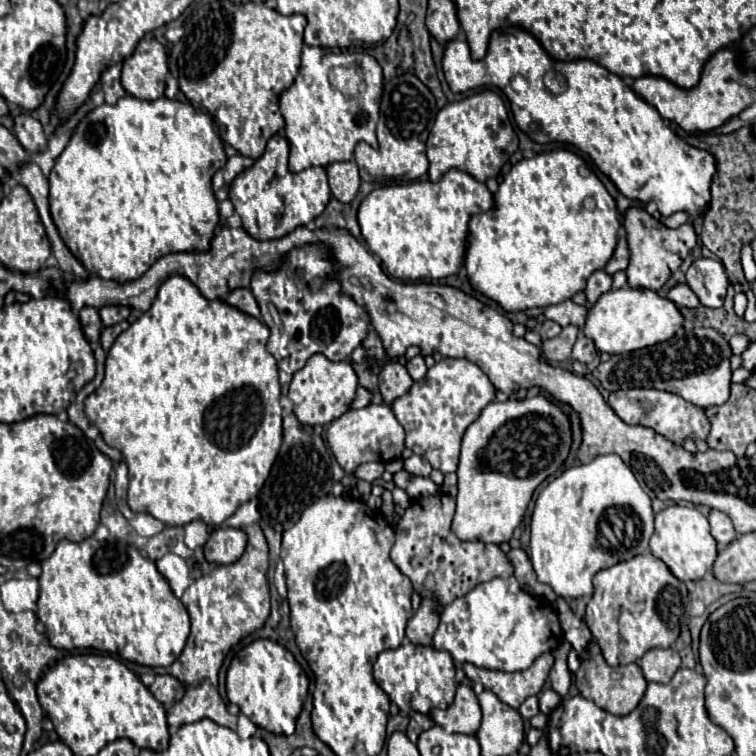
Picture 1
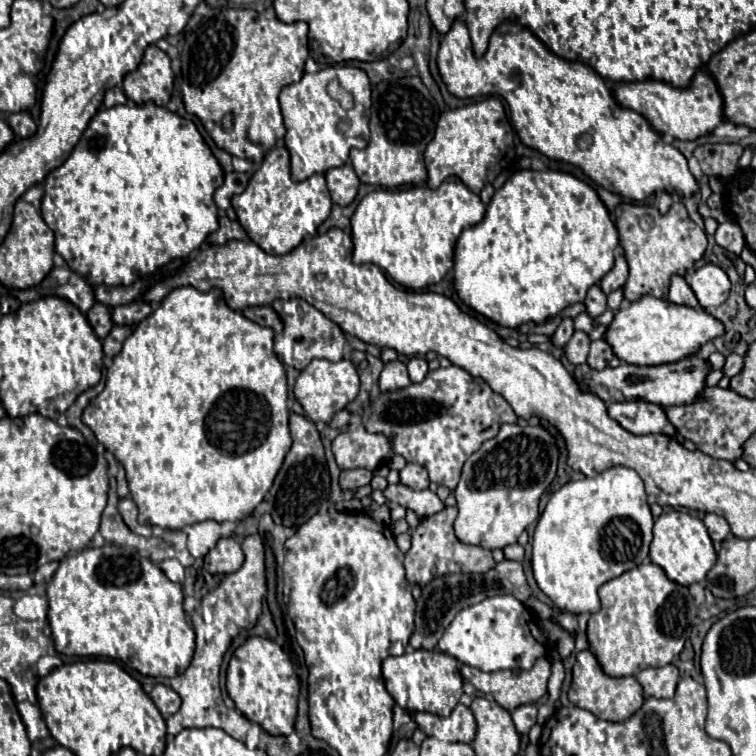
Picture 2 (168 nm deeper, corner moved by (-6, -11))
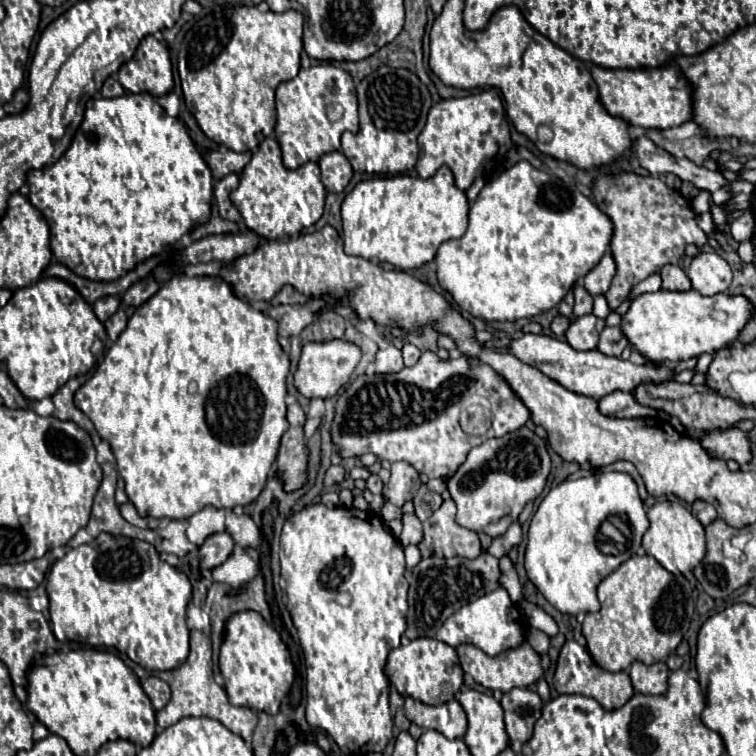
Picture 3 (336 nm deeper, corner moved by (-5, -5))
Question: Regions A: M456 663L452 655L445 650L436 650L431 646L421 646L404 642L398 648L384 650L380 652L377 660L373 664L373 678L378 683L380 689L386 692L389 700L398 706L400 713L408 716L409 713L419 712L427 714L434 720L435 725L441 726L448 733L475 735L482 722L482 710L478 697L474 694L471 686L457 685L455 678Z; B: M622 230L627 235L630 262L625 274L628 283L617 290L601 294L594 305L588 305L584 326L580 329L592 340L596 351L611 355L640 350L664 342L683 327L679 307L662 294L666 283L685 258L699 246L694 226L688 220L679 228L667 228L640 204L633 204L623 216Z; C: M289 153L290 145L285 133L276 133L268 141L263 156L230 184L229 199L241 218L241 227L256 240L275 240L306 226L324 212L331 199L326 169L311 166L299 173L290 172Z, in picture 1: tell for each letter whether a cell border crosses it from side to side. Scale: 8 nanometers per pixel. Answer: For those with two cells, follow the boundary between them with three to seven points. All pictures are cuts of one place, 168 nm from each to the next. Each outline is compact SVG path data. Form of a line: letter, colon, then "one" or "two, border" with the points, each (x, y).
A: two, border (457, 685), (454, 699), (445, 708), (435, 707), (429, 714)
B: two, border (627, 285), (646, 287), (661, 292)
C: one

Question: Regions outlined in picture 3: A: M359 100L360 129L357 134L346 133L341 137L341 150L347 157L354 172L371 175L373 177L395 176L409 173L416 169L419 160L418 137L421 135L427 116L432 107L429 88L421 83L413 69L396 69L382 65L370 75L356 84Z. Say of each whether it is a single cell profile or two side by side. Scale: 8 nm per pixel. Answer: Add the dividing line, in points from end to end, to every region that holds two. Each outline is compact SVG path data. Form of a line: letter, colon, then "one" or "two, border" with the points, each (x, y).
A: one

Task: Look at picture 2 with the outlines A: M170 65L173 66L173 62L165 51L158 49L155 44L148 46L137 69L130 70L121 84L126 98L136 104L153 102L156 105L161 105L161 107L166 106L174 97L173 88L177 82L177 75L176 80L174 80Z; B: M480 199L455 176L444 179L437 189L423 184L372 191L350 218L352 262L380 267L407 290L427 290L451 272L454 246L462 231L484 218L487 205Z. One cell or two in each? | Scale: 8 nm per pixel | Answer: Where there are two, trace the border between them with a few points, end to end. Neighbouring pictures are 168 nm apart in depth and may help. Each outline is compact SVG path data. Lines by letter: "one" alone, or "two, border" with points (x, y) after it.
A: one
B: one

